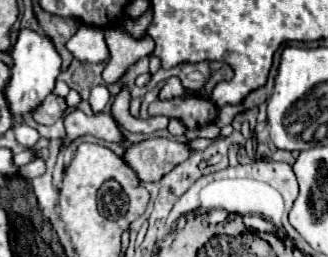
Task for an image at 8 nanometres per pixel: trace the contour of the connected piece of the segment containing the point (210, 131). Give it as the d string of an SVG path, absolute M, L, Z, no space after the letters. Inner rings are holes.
M215 124L197 128L197 130L187 130L187 138L217 138L219 136L219 128Z

